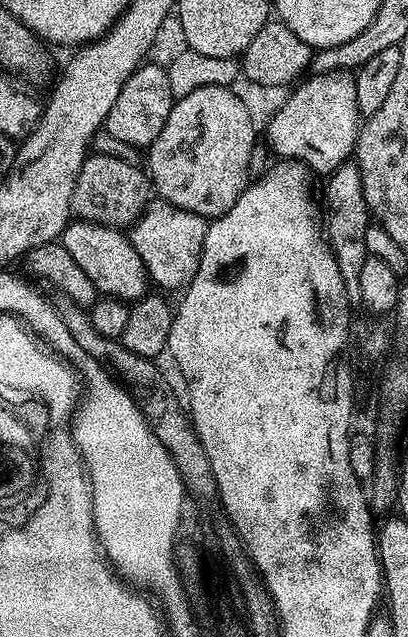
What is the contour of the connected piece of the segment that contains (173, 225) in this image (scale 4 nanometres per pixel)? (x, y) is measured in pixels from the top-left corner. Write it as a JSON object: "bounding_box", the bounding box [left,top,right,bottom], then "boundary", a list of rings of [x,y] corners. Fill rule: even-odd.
{"bounding_box":[128,200,207,290],"boundary":[[[154,200],[142,211],[137,222],[129,227],[128,237],[130,243],[136,248],[136,256],[144,260],[144,268],[149,281],[166,290],[178,290],[190,285],[190,281],[196,276],[196,268],[200,268],[200,256],[204,248],[204,236],[206,235],[207,219],[201,218],[196,212],[188,212],[184,208],[176,208],[176,204]]]}

